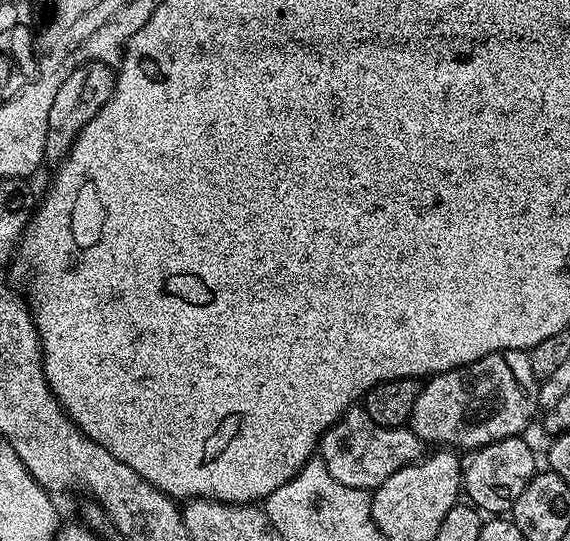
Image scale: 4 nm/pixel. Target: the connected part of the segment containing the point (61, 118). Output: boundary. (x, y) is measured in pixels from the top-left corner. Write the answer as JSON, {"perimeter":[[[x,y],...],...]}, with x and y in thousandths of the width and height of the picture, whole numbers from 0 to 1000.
{"perimeter":[[[144,113],[121,139],[116,135],[98,161],[96,187],[89,192],[89,209],[82,213],[82,251],[79,253],[79,299],[105,301],[119,287],[128,261],[147,233],[195,185],[202,170],[205,140],[200,124],[184,115]]]}

